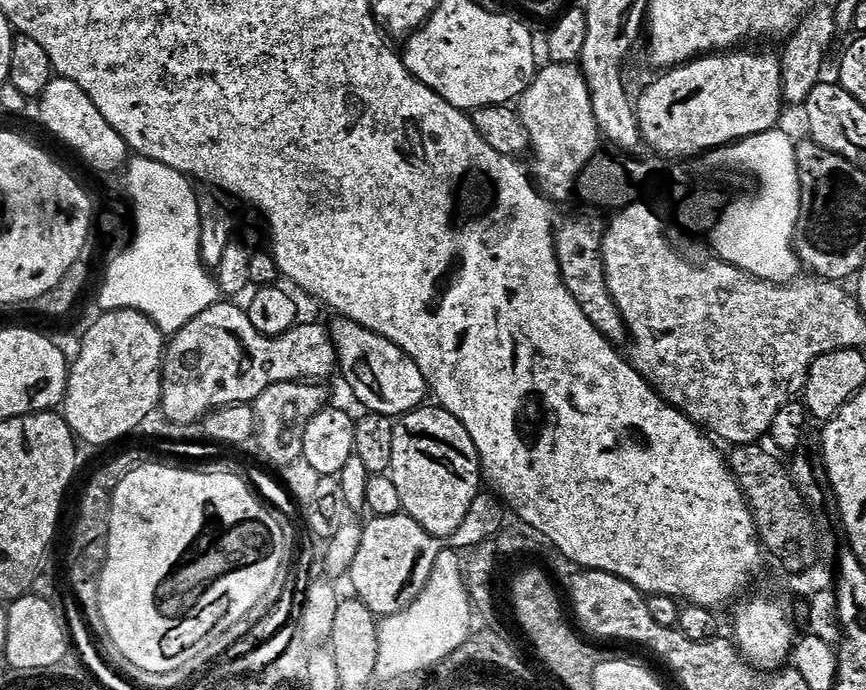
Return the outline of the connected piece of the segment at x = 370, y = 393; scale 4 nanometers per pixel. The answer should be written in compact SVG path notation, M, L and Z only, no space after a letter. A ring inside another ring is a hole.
M336 318L330 324L332 345L336 348L336 363L339 375L344 375L350 391L360 404L368 407L369 413L399 418L412 412L429 399L430 389L418 362L410 358L392 340L371 332L356 320Z

